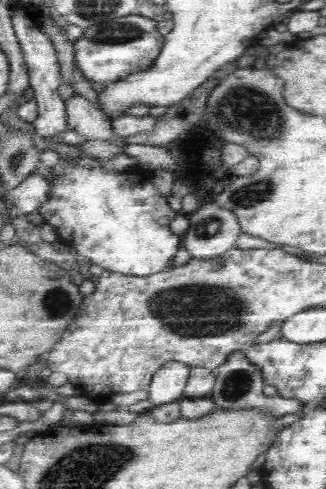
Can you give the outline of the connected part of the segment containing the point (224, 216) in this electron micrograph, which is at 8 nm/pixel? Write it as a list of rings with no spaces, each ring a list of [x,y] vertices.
[[[209,203],[186,216],[190,226],[181,235],[180,248],[191,260],[213,260],[236,248],[240,229],[232,213]]]

